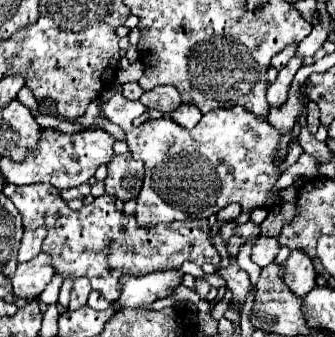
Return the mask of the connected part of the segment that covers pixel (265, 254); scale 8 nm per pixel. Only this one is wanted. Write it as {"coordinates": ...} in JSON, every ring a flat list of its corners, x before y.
{"coordinates":[[260,236,260,238,254,242,254,246,252,246,251,259,261,268,264,268,276,258,278,250,280,250,278,240]]}

